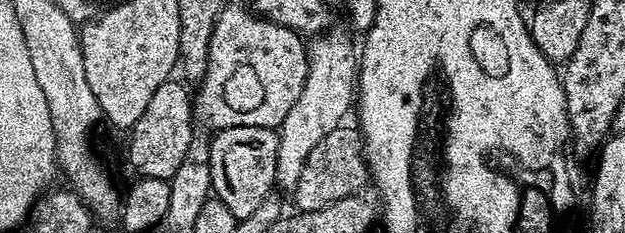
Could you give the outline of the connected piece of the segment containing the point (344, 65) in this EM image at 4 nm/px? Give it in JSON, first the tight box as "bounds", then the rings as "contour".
{"bounds":[275,30,359,191],"contour":[[[334,30],[331,34],[323,33],[309,39],[306,47],[306,63],[308,72],[304,80],[304,88],[292,106],[292,112],[284,116],[278,140],[278,159],[276,160],[275,183],[283,191],[293,191],[300,180],[300,172],[304,172],[304,164],[308,156],[312,156],[312,148],[320,144],[335,128],[347,121],[346,113],[351,113],[356,102],[356,83],[358,81],[359,63],[356,61],[356,46],[342,30]]]}

